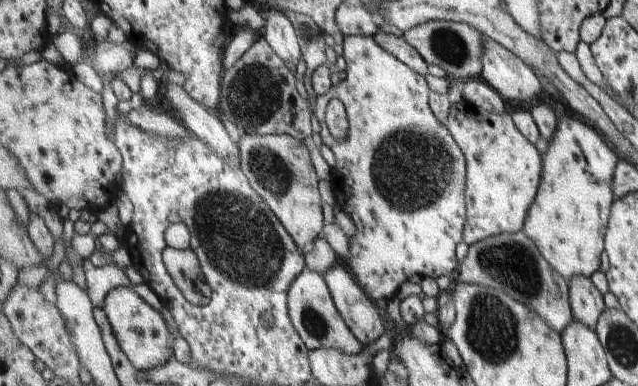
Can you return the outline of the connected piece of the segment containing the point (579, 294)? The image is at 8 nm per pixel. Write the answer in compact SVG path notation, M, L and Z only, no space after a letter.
M587 276L572 277L569 284L574 317L596 329L601 314L607 308L604 294Z

